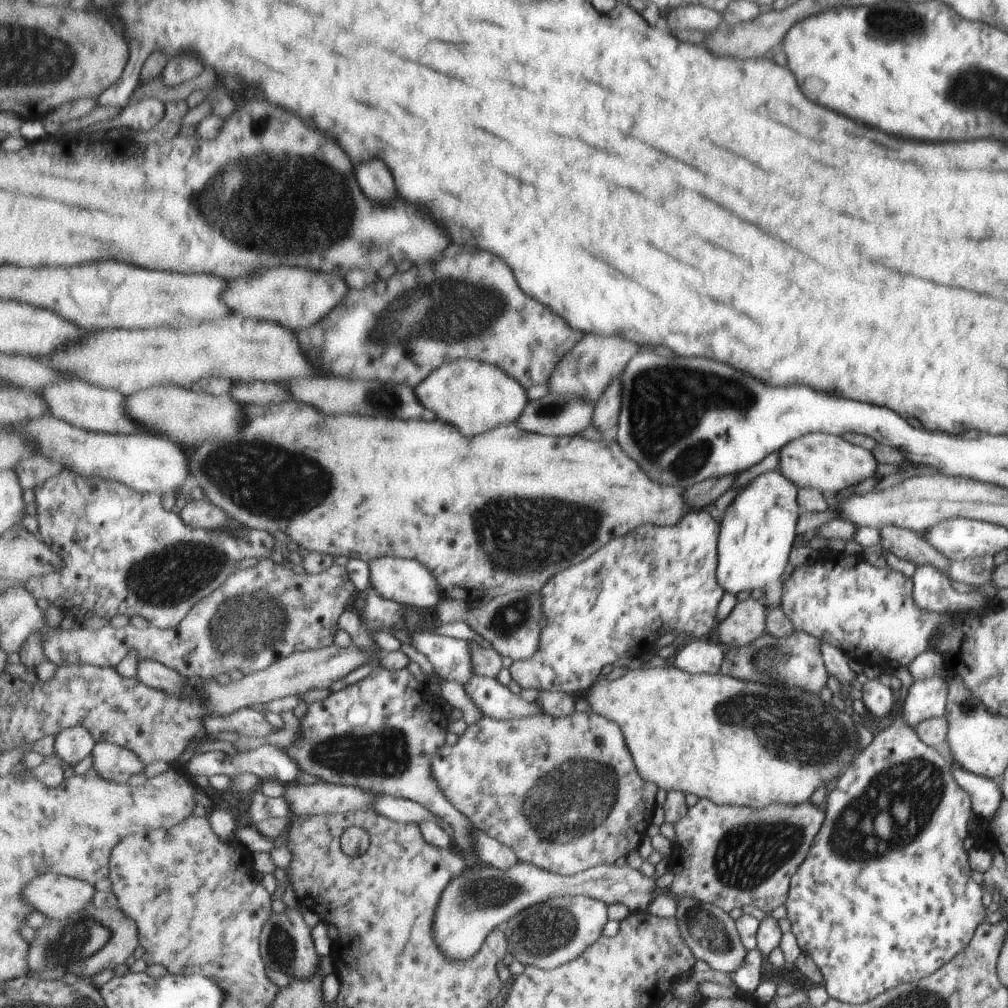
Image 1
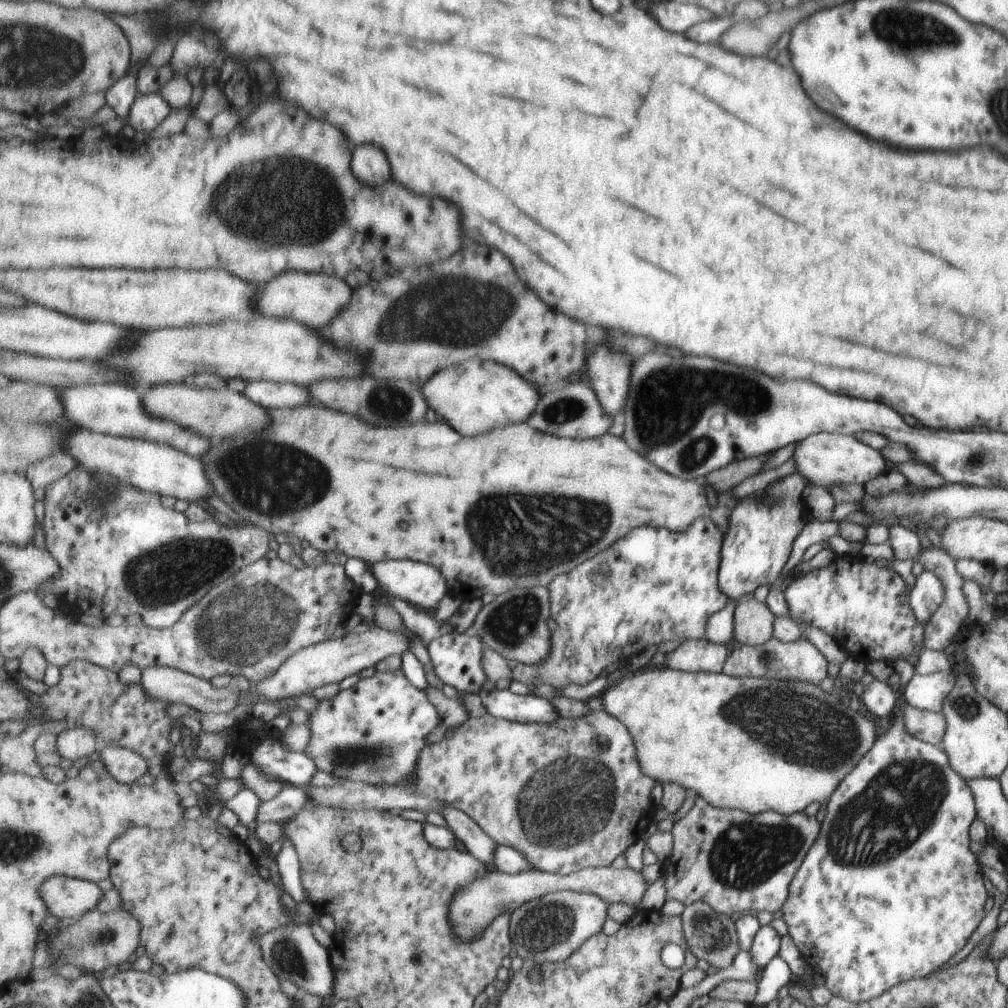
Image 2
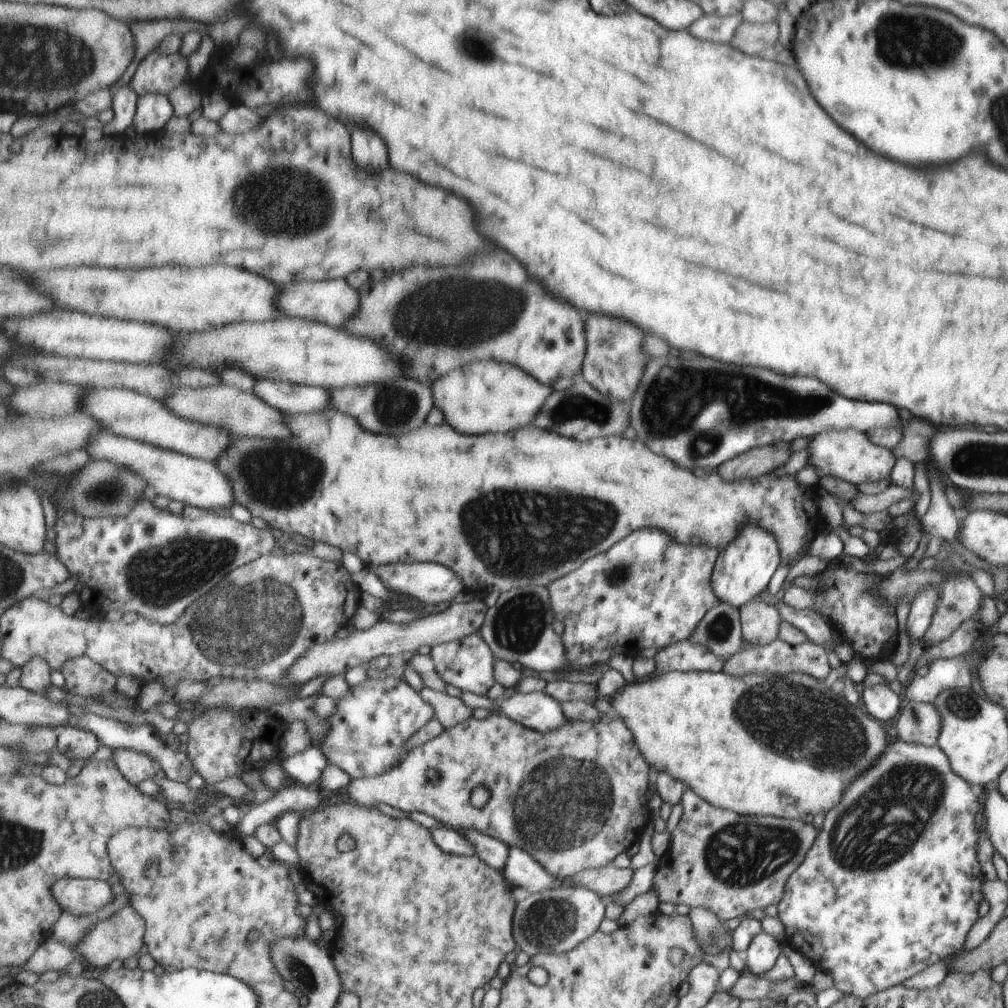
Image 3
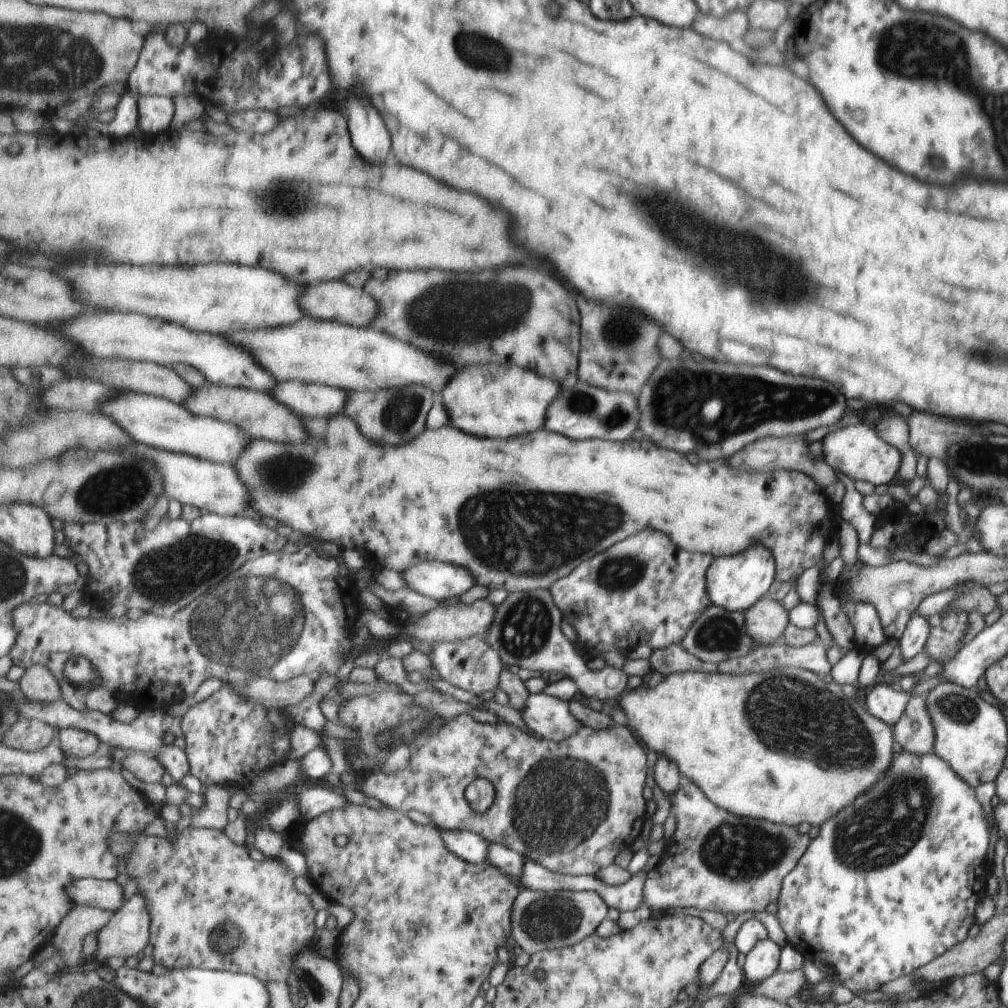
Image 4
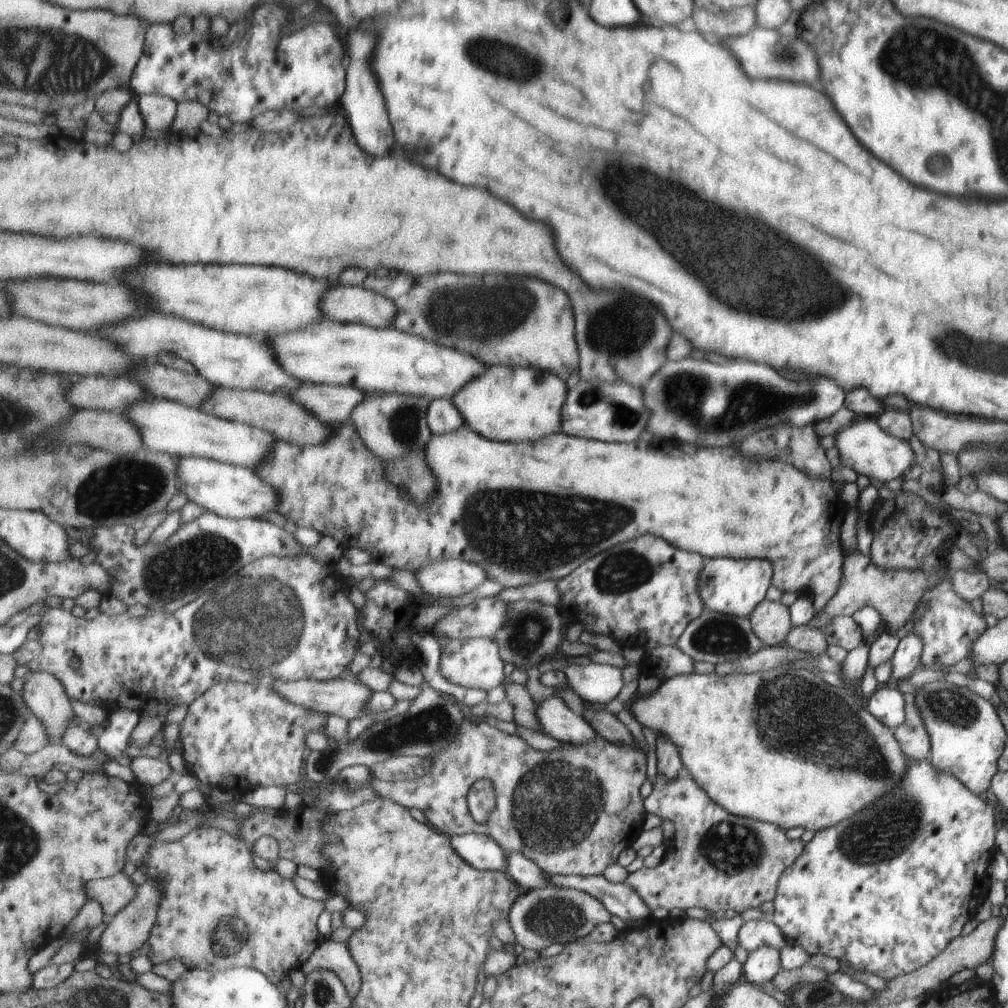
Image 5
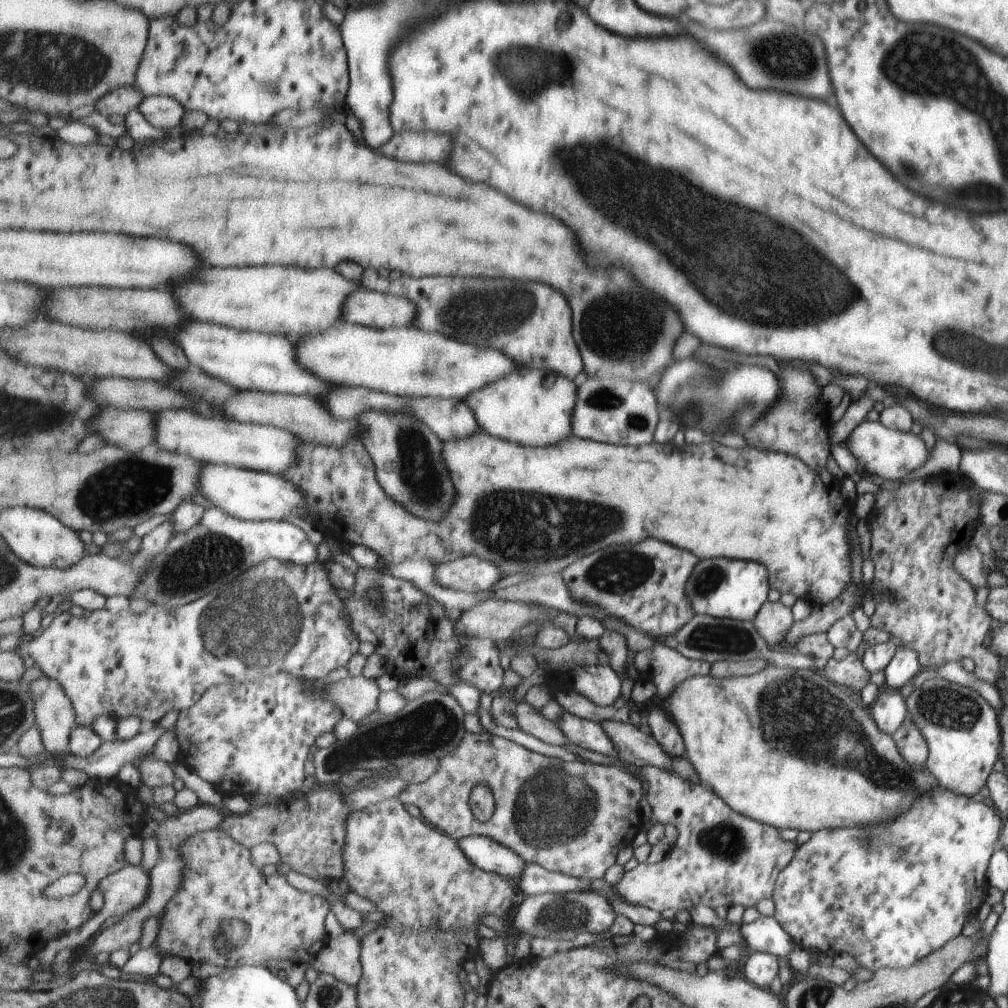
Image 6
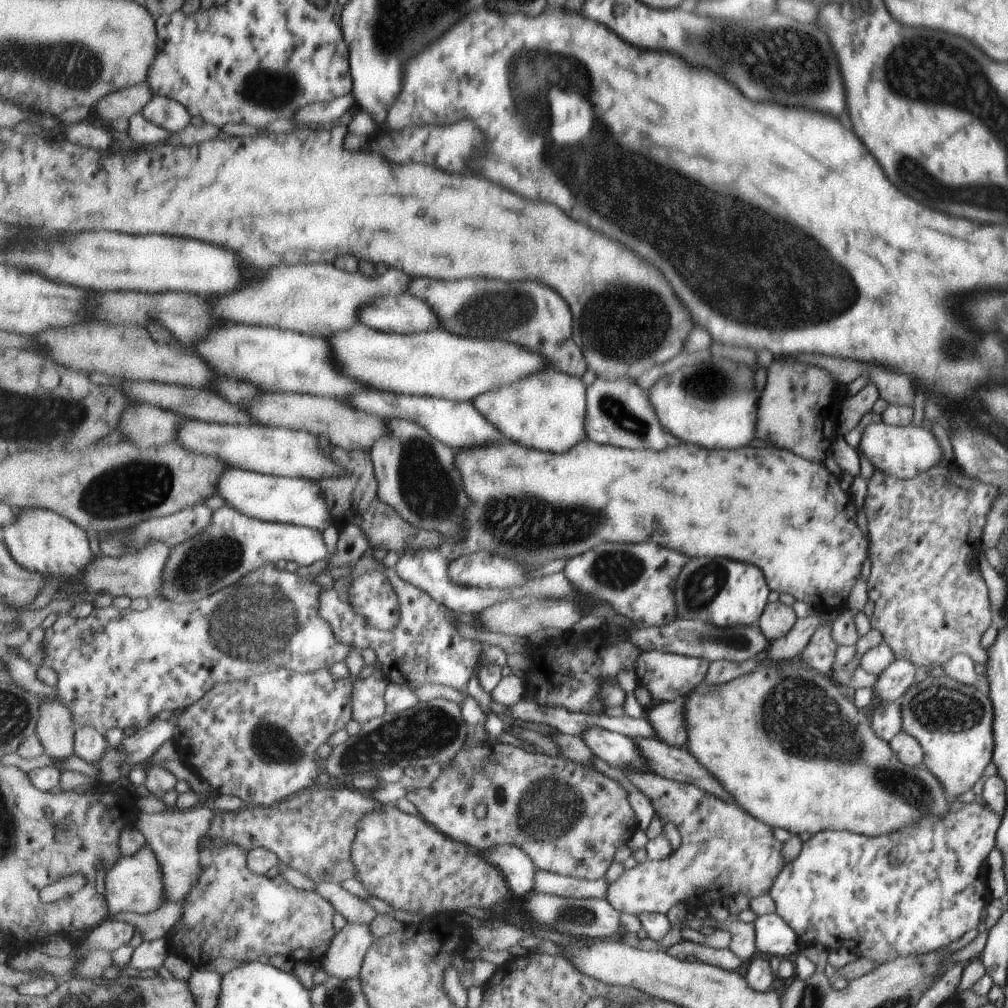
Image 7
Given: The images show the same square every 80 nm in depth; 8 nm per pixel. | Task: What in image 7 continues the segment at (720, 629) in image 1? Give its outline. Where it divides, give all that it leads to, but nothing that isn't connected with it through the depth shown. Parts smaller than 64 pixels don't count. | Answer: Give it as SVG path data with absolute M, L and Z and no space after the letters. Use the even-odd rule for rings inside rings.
M778 600L767 604L767 608L764 610L760 620L758 620L757 625L771 643L786 636L797 622L798 618L793 607Z

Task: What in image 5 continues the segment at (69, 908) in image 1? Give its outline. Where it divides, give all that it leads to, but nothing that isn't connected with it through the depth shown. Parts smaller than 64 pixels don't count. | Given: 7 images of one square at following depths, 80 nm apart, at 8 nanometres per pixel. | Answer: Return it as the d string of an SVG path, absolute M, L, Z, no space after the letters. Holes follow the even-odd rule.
M122 873L106 879L94 879L87 884L87 895L103 904L108 919L124 910L136 894L138 887L131 877Z

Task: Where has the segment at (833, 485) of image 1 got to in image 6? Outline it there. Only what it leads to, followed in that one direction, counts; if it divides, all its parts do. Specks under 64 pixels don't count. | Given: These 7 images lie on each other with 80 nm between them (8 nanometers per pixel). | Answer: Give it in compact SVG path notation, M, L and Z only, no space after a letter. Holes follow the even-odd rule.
M864 419L844 442L846 448L855 456L858 464L877 479L898 480L925 464L930 456L925 442L911 431L900 432L889 429L880 421Z

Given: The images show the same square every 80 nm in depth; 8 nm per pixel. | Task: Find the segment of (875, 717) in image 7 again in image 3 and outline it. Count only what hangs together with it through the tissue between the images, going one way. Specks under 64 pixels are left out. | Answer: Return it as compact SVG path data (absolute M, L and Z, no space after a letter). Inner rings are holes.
M887 683L860 689L866 710L876 717L876 720L880 720L884 725L896 720L905 701L903 695L894 693Z

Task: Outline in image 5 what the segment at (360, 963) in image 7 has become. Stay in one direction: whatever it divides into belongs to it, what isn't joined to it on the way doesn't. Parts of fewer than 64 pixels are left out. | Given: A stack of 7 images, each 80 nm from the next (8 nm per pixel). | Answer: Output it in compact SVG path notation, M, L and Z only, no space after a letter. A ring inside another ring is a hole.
M324 939L320 948L312 954L312 959L303 964L302 970L306 974L316 972L316 970L336 972L354 999L363 988L362 970L350 948L349 941L331 942Z

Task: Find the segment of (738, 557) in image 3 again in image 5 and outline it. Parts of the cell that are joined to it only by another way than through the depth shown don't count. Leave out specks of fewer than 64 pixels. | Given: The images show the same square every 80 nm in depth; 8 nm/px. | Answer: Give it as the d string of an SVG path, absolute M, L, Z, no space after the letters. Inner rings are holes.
M713 558L703 562L702 572L698 576L698 594L702 598L704 610L712 610L716 614L728 616L750 617L766 598L766 590L770 588L772 566L768 560L732 560L730 558Z

